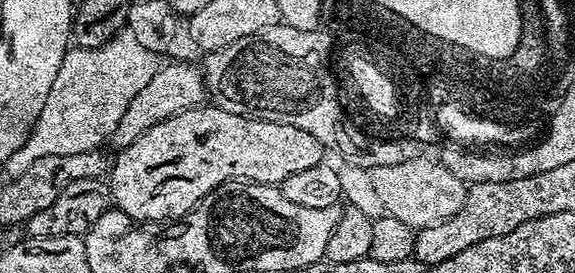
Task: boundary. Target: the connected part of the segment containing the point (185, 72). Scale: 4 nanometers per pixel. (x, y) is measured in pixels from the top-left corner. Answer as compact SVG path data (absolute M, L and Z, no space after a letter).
M169 64L166 68L165 65L158 67L151 82L147 83L147 86L131 99L131 104L124 111L123 118L119 120L119 124L109 136L108 143L114 144L114 149L117 150L131 146L131 142L135 142L139 134L147 134L151 126L159 126L159 122L183 110L202 107L206 100L205 77L198 65L197 68L193 64Z

